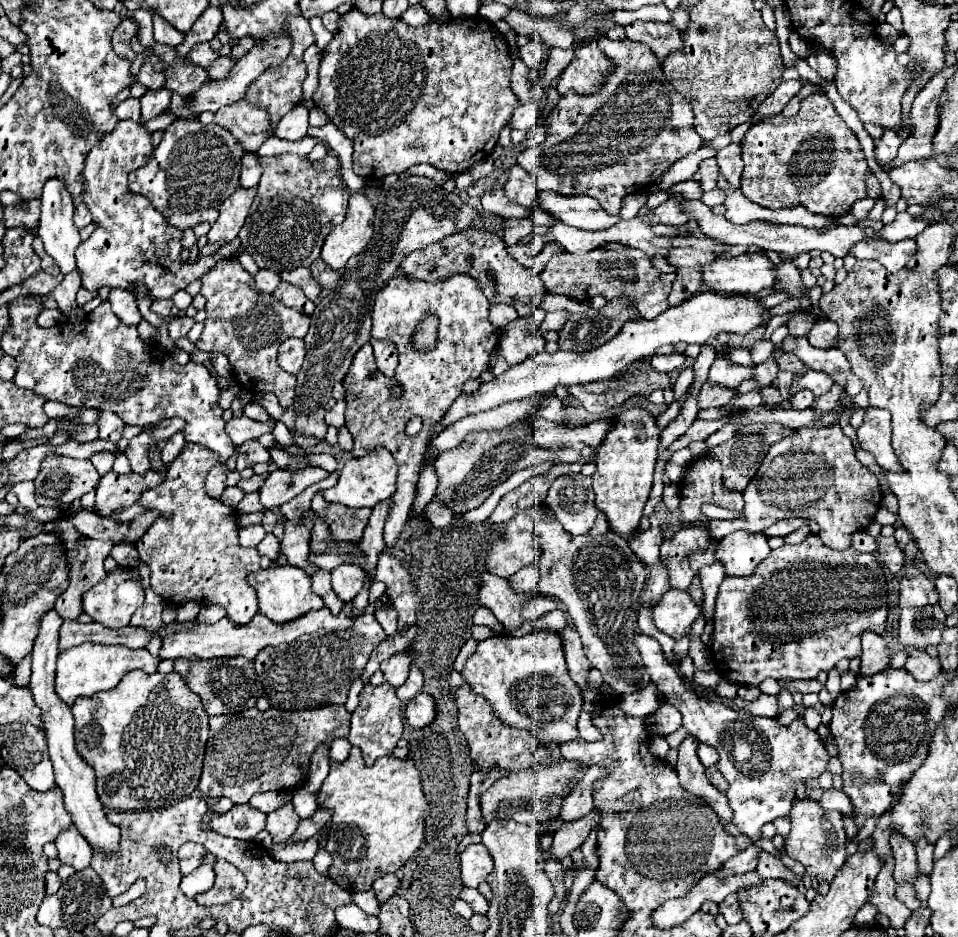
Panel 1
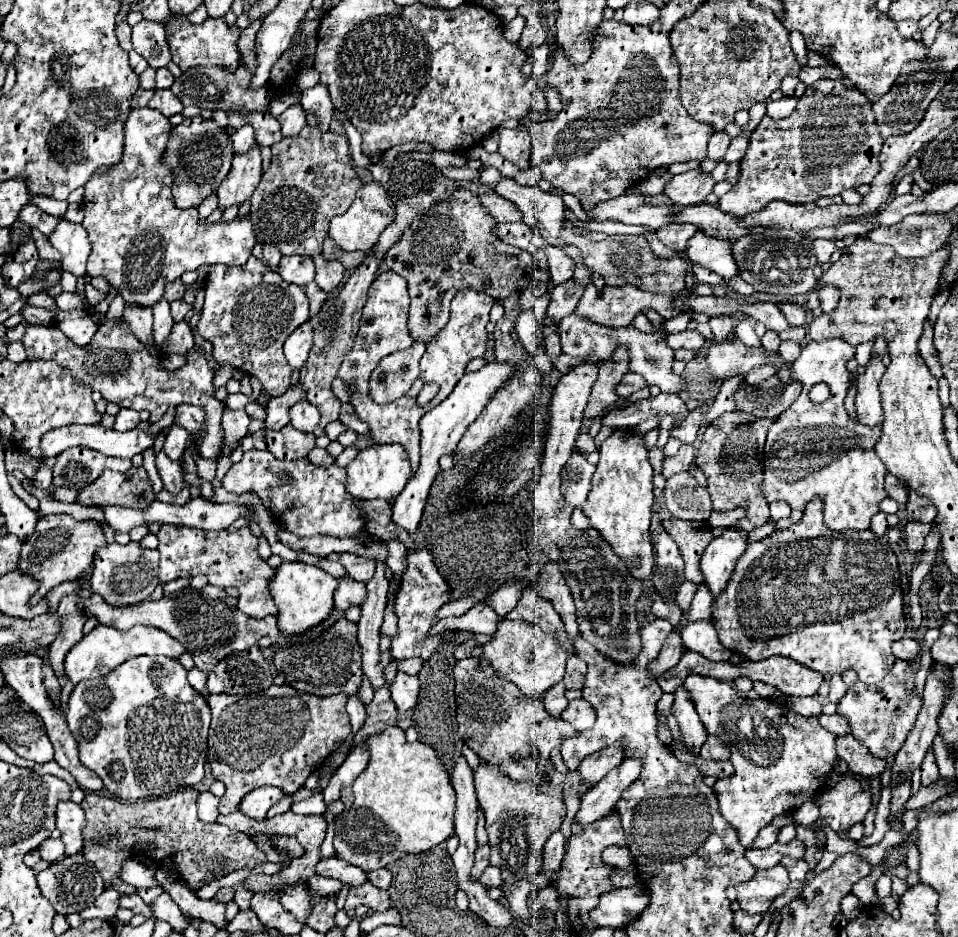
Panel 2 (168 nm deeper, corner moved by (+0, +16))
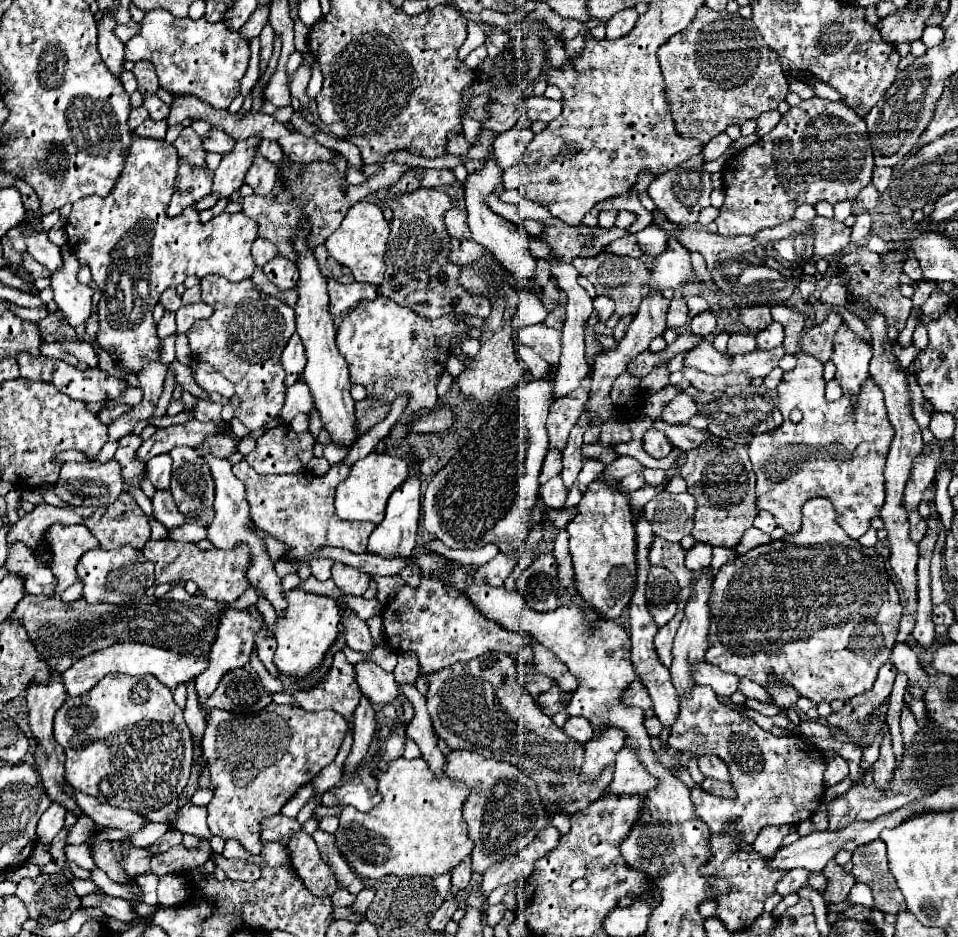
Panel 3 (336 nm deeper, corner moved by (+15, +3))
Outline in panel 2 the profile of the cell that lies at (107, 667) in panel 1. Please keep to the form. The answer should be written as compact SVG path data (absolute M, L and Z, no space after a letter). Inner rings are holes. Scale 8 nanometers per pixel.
M96 626L92 632L84 634L84 638L76 644L76 648L72 648L64 660L64 670L66 676L72 684L78 684L86 678L98 678L98 676L106 676L110 670L114 670L116 666L120 666L122 662L126 662L128 658L134 656L170 656L170 658L178 658L184 652L184 646L174 640L172 636L168 636L166 632L160 632L158 628L148 628L148 626L134 626L126 632L116 630L112 626Z

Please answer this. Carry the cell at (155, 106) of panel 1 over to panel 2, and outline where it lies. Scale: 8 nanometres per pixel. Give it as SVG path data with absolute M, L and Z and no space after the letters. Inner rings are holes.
M166 88L166 90L154 90L154 96L152 100L148 102L148 108L154 108L154 110L160 110L166 118L176 114L176 112L182 112L182 104L180 100Z

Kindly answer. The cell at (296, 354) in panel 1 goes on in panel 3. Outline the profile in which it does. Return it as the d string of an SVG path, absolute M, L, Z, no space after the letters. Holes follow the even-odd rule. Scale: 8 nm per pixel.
M293 333L293 337L289 339L289 343L281 355L281 363L287 373L299 375L305 369L305 347L301 345L301 339L297 337L297 333Z

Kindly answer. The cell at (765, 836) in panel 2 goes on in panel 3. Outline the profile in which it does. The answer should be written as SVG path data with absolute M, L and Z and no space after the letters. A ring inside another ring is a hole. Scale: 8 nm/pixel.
M781 825L781 827L763 827L761 833L755 839L755 851L763 857L773 857L777 853L777 849L781 847L785 835L797 831L795 825Z

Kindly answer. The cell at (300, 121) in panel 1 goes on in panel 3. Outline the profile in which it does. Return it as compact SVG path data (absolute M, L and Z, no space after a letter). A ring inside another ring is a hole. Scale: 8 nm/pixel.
M261 141L261 145L259 145L259 153L261 153L261 157L265 157L267 161L271 161L271 163L279 163L281 159L283 159L283 153L281 153L281 147L279 147L279 143L275 143L275 141Z

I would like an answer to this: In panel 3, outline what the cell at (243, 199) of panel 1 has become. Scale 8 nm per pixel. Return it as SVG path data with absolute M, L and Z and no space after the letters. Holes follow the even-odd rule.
M249 137L245 141L235 141L233 151L225 153L221 159L221 165L215 171L213 179L213 191L221 193L221 197L229 199L231 193L243 185L245 173L253 165L253 157L257 153L257 147L263 137Z

